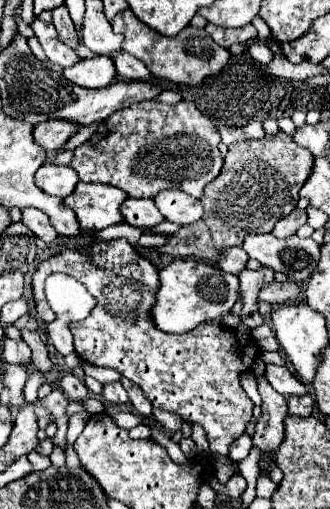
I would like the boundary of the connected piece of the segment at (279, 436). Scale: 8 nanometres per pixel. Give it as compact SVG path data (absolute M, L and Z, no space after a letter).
M258 357L252 365L252 372L255 374L258 381L258 390L263 397L261 403L261 417L257 419L257 427L253 433L253 445L257 445L263 455L259 461L261 469L269 471L269 463L265 453L273 451L279 447L279 443L283 441L283 421L287 415L287 401L285 397L281 397L281 393L277 393L265 377L265 363Z

